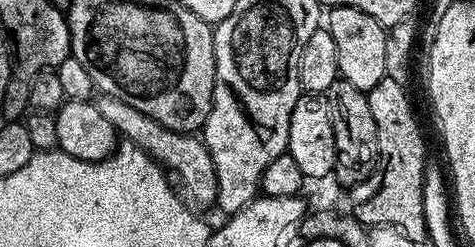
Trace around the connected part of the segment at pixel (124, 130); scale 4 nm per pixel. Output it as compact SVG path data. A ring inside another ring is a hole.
M101 94L96 100L97 110L104 115L104 119L111 123L115 130L131 144L138 145L151 158L153 158L164 169L168 170L176 179L178 177L181 190L192 195L195 201L200 205L213 206L217 202L218 197L218 179L215 173L215 164L212 163L211 153L208 151L205 142L201 138L193 134L178 133L173 129L165 129L162 124L156 123L150 116L144 114L136 108L129 106L122 100L117 100L112 96Z

